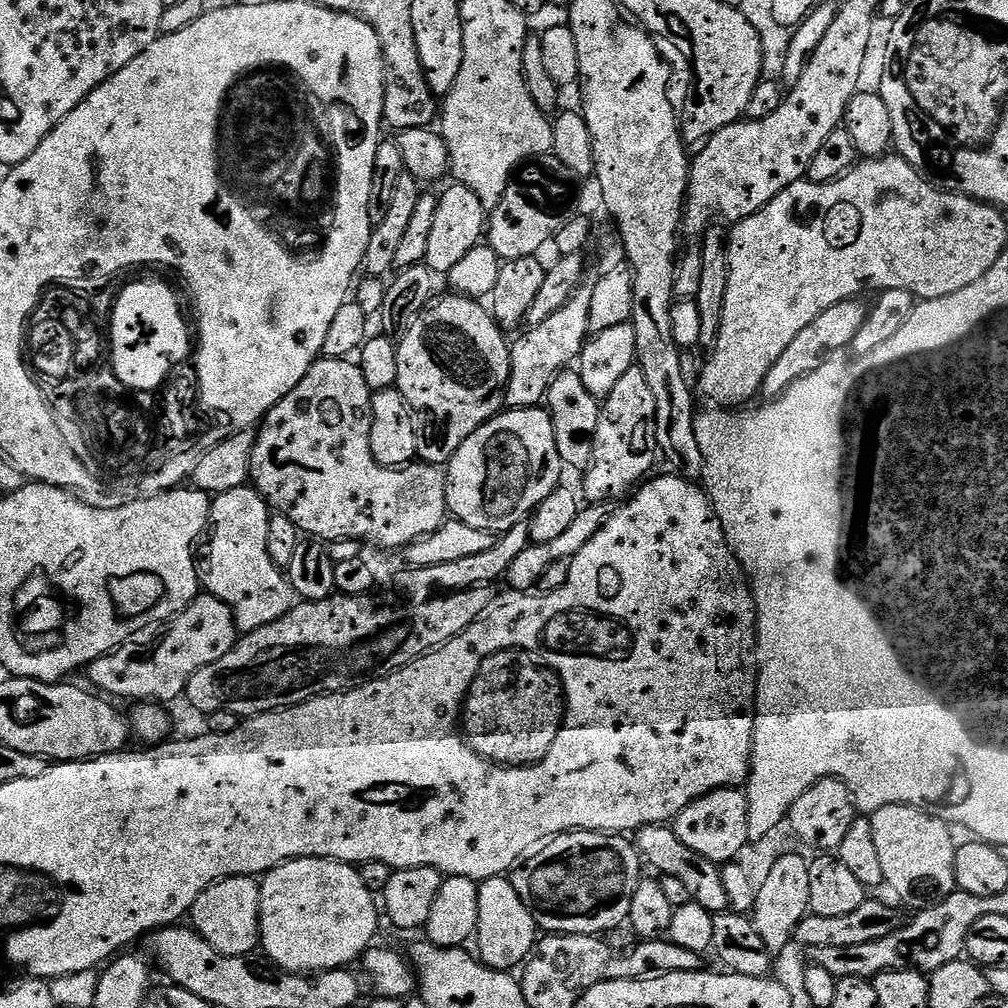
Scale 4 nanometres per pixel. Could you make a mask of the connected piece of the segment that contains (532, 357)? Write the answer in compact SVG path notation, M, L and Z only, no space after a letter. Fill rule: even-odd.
M588 286L577 288L572 299L562 306L546 322L529 327L525 336L520 336L511 345L512 369L506 389L508 408L535 408L545 403L548 387L559 372L565 371L568 364L579 357L580 351L590 335L590 298L592 289Z

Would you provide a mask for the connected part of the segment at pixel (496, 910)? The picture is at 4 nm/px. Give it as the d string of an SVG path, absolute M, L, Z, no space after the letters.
M507 875L479 881L479 885L478 926L474 937L478 959L481 964L495 968L498 972L519 969L536 947L538 939L536 920L528 909L528 904L522 902L518 890L514 890L512 881Z

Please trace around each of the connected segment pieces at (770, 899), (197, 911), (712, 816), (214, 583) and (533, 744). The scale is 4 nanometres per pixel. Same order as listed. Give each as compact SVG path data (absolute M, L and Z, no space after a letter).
M797 852L783 855L774 865L767 881L756 891L756 900L750 919L762 938L763 945L773 956L780 953L784 946L793 941L798 922L807 916L810 910L809 863Z
M231 876L216 881L194 902L190 924L202 939L222 954L246 956L255 953L260 942L259 883L251 876Z
M719 788L686 806L677 814L674 831L682 842L682 846L690 846L694 854L702 854L702 858L710 858L717 866L724 866L735 861L749 842L750 814L748 798L740 788Z
M255 487L226 490L212 500L208 540L208 573L202 576L207 595L230 606L237 629L247 634L282 618L294 607L294 593L288 577L266 550L270 509Z
M496 652L482 661L468 697L464 700L462 735L479 756L485 756L492 763L509 768L526 768L546 758L550 746L554 746L554 738L558 738L558 730L564 722L565 707L564 686L560 677L547 664L531 652Z

